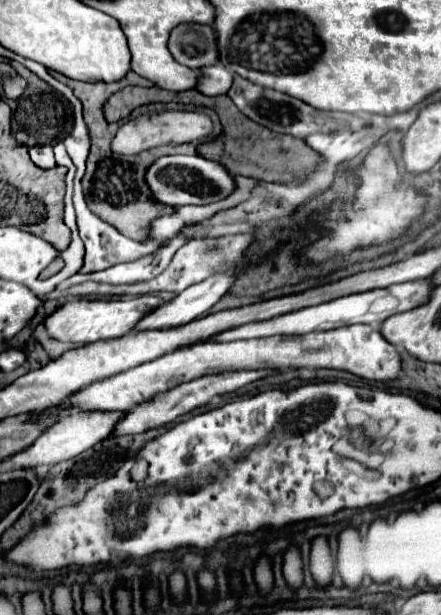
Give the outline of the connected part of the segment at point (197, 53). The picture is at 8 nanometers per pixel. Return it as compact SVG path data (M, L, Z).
M182 24L174 28L172 42L168 44L172 56L188 68L202 68L218 62L214 30L210 26Z

